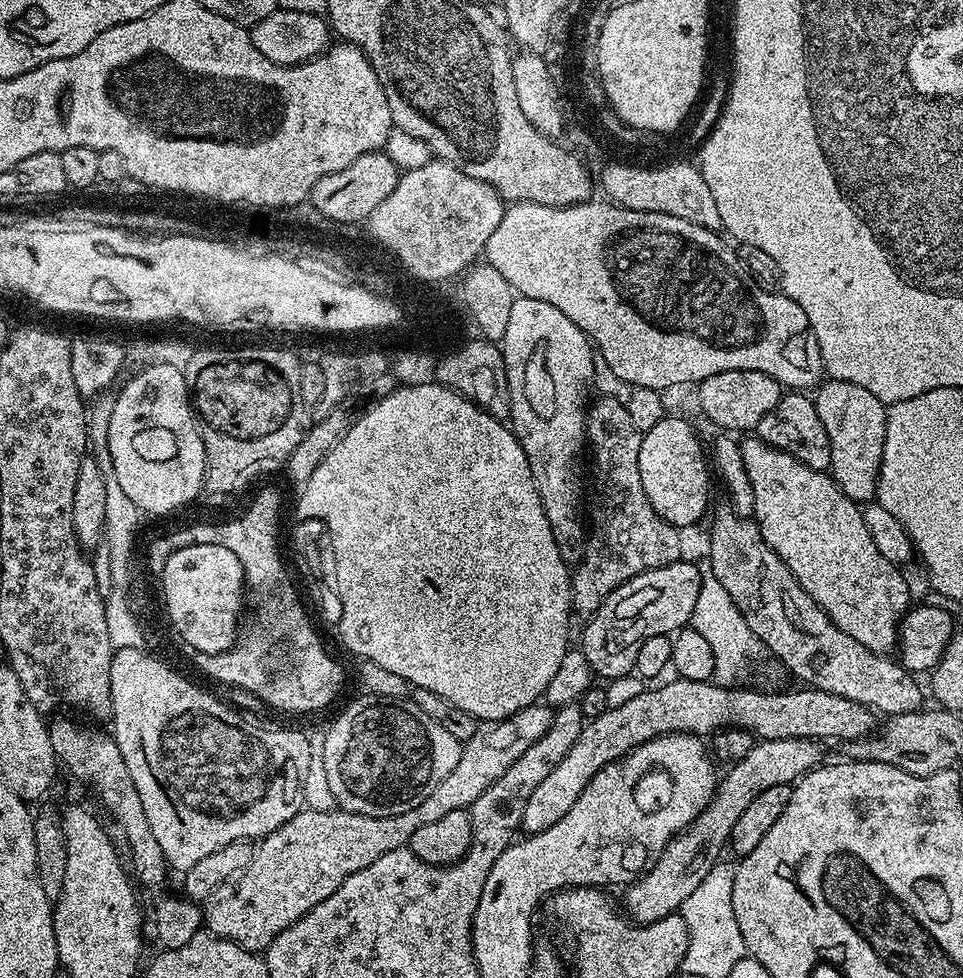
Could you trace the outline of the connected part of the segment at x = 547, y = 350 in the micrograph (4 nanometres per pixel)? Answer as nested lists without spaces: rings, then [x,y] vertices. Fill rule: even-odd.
[[[517,295],[510,306],[510,319],[506,326],[506,334],[502,341],[504,365],[506,366],[506,382],[510,390],[510,427],[518,438],[522,450],[526,454],[526,462],[530,462],[530,470],[534,474],[534,486],[538,486],[538,498],[542,498],[542,510],[546,514],[546,522],[550,522],[550,530],[554,530],[554,542],[558,542],[558,550],[562,554],[564,563],[569,566],[579,564],[584,556],[584,524],[580,521],[580,507],[584,504],[584,456],[586,460],[586,409],[589,407],[588,383],[592,380],[592,356],[594,360],[594,345],[581,328],[574,326],[558,306],[550,306],[550,302],[542,302],[538,298]]]

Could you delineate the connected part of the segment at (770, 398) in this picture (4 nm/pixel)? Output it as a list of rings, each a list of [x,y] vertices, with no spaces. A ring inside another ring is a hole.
[[[722,370],[700,381],[695,392],[705,418],[717,424],[717,429],[733,434],[748,434],[756,429],[762,418],[766,418],[766,414],[770,414],[770,410],[774,410],[774,406],[778,406],[782,386],[770,378],[770,374],[762,374],[758,370]]]

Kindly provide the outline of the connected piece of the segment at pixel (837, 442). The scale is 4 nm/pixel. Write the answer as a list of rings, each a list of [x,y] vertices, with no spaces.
[[[825,379],[815,389],[818,418],[826,426],[830,438],[830,475],[851,500],[872,502],[876,499],[876,483],[880,477],[882,450],[886,442],[888,409],[885,401],[874,398],[870,390],[854,386],[854,382]]]

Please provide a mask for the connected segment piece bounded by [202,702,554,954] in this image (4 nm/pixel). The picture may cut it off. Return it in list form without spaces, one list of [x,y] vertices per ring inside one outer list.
[[[537,702],[501,720],[477,723],[474,738],[463,741],[458,766],[454,766],[454,770],[450,770],[450,774],[446,774],[446,778],[442,778],[442,782],[438,782],[438,786],[434,786],[434,790],[430,790],[430,794],[426,794],[426,798],[422,798],[422,802],[418,802],[414,810],[406,810],[406,814],[367,816],[343,810],[302,810],[294,818],[290,818],[290,822],[278,826],[278,830],[263,837],[255,845],[250,866],[246,866],[246,870],[240,873],[235,883],[215,888],[202,901],[203,927],[213,936],[234,942],[251,952],[263,953],[270,946],[270,942],[274,942],[274,938],[282,934],[282,930],[286,930],[291,924],[298,922],[298,918],[314,910],[318,902],[330,898],[330,894],[334,894],[334,890],[338,890],[338,886],[342,886],[342,882],[346,882],[350,874],[358,874],[358,870],[370,866],[370,862],[378,862],[382,854],[390,854],[390,850],[407,846],[420,827],[443,818],[445,814],[450,814],[450,810],[471,809],[472,803],[482,798],[484,791],[494,786],[494,782],[498,782],[498,778],[502,778],[502,774],[506,774],[506,770],[510,770],[510,766],[514,766],[514,762],[518,762],[518,758],[522,758],[522,754],[526,754],[526,750],[530,750],[534,742],[538,742],[538,738],[549,735],[553,729],[552,716],[553,709],[543,702]]]

